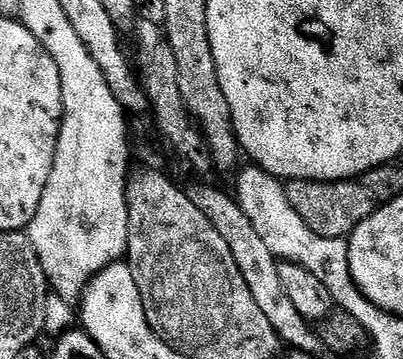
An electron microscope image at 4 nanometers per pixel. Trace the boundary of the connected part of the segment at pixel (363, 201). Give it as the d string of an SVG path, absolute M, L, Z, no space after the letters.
M289 179L284 188L290 205L322 237L347 240L349 235L376 212L378 200L362 181L339 179L338 181L314 181L313 179Z

